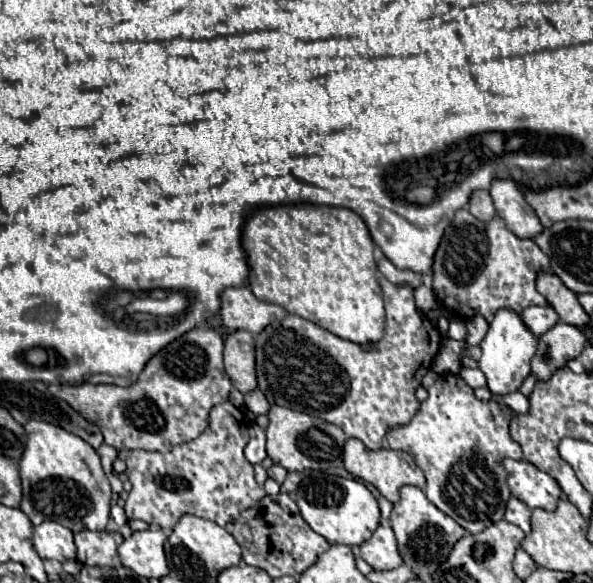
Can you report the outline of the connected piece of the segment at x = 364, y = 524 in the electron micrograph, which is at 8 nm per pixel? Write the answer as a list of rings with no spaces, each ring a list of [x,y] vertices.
[[[312,473],[308,475],[300,487],[294,493],[294,499],[300,507],[300,513],[304,517],[304,521],[322,537],[328,539],[328,543],[342,543],[342,545],[362,545],[366,539],[370,539],[370,535],[376,531],[378,523],[380,523],[380,507],[376,497],[368,491],[368,487],[358,481],[358,479],[342,479],[342,477],[334,477],[334,475],[326,475],[326,473]]]

